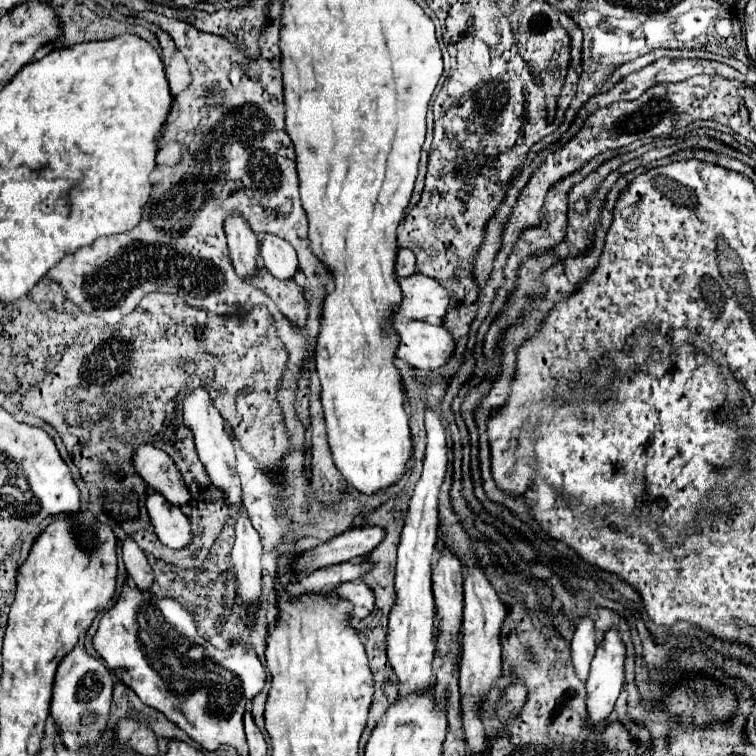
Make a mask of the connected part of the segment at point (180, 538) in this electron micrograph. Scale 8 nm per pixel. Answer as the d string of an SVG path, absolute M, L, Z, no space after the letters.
M161 494L147 496L147 512L157 538L165 546L181 550L193 542L193 530L189 518L181 512L181 508L169 504Z

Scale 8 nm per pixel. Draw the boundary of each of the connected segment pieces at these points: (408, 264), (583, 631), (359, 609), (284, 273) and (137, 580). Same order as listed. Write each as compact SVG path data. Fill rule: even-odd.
M401 248L397 252L397 266L395 266L395 272L399 278L405 278L405 276L411 276L415 274L415 256L409 248Z
M583 616L577 624L577 630L571 640L571 652L573 652L573 666L577 670L577 676L581 680L587 680L589 676L589 664L595 656L597 648L597 630L595 622L589 616Z
M345 582L339 588L333 590L337 596L347 598L353 602L353 618L365 618L369 616L369 612L373 612L375 608L375 598L373 598L373 590L365 584L365 582Z
M265 234L261 242L261 258L265 260L265 268L275 278L293 278L299 270L299 260L293 246L271 234Z
M129 536L123 542L123 562L125 562L131 582L139 590L149 590L153 586L153 580L155 580L153 568L149 566L149 560L143 554L143 550Z

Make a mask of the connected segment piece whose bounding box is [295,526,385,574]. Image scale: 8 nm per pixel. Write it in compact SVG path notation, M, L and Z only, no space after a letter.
M363 526L363 528L353 528L341 536L331 538L329 542L307 550L297 558L297 572L309 574L313 570L349 562L353 558L367 556L373 552L373 548L385 538L385 528L381 526Z

